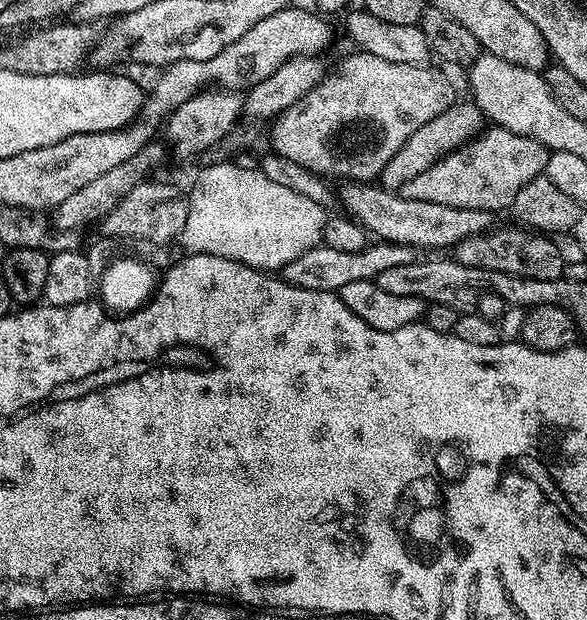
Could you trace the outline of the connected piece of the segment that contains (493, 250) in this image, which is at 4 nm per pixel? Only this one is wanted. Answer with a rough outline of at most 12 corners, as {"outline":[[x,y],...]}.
{"outline":[[511,225],[454,246],[488,273],[552,281],[565,260],[554,240]]}

